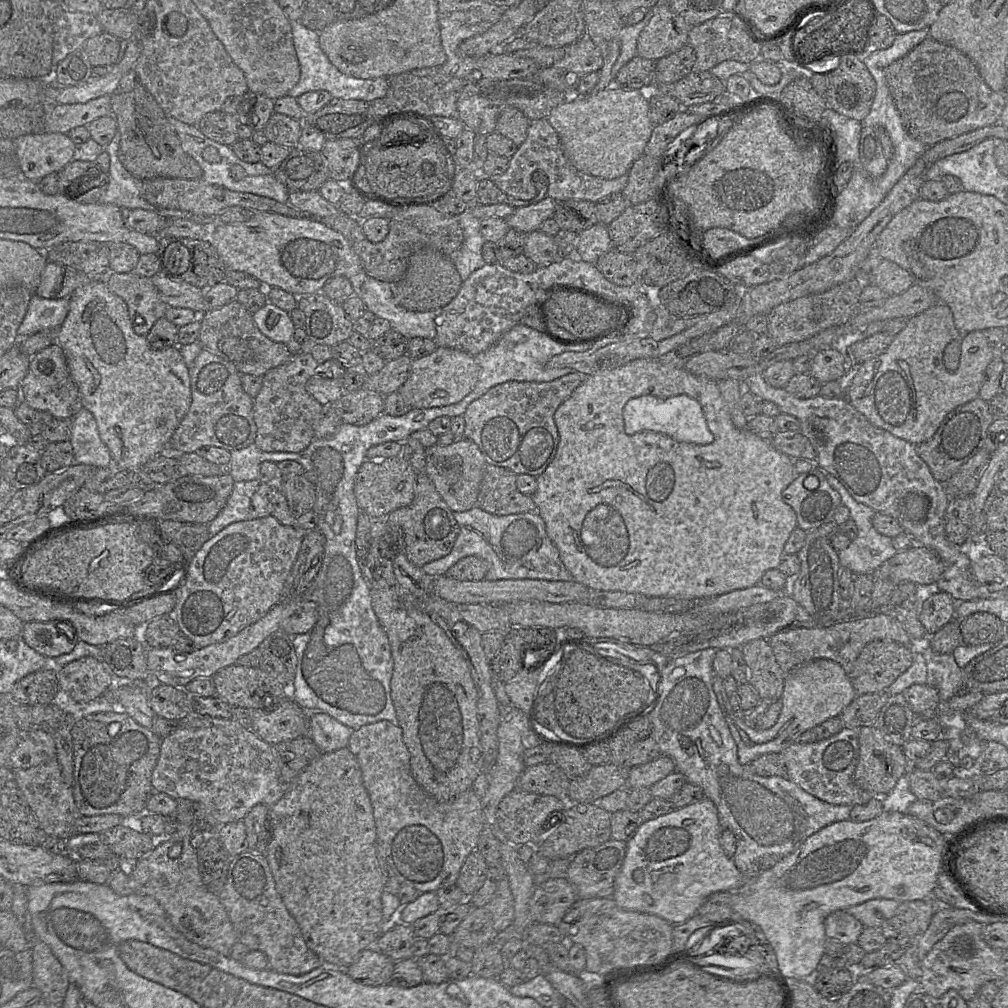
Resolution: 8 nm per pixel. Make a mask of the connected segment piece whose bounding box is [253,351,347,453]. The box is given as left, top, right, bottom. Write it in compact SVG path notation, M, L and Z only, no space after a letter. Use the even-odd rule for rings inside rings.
M303 351L267 372L263 376L259 394L253 399L253 416L257 428L254 444L265 452L298 453L305 450L314 439L316 424L326 409L307 392L307 381L312 377L341 380L346 372L347 369L333 359L318 362L311 353Z

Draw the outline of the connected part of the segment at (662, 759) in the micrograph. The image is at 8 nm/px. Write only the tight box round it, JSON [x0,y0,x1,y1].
[626,755,675,789]

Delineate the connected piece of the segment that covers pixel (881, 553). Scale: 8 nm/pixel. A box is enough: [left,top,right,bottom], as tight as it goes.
[824,472,897,575]

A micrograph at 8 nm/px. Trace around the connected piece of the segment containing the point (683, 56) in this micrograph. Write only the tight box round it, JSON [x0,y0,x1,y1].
[653,44,695,84]

